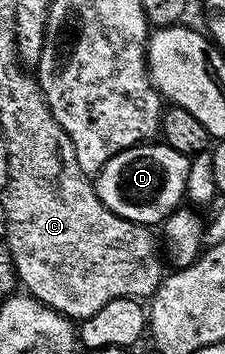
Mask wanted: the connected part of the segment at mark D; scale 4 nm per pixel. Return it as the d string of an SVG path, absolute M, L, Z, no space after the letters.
M163 141L140 143L119 151L95 176L94 186L102 205L126 221L145 225L163 224L165 219L185 202L186 176L190 174L190 158L170 149Z

